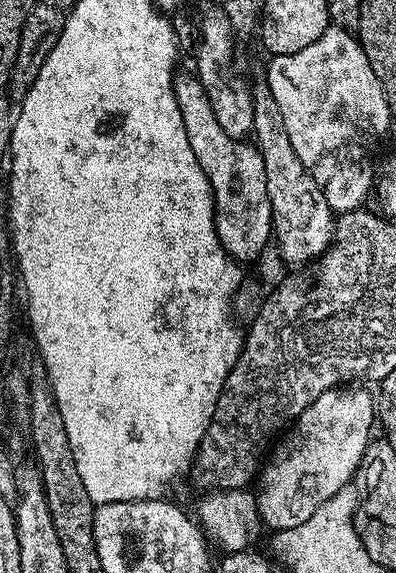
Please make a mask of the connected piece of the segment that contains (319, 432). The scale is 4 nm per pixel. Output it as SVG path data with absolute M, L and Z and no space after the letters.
M353 385L338 386L321 394L294 421L289 440L285 440L283 446L276 446L268 468L258 473L255 484L258 519L269 528L268 531L282 532L302 525L324 501L329 501L339 489L346 487L356 468L358 471L362 465L366 446L373 434L371 428L377 418L376 403L372 394L370 396L365 389Z

